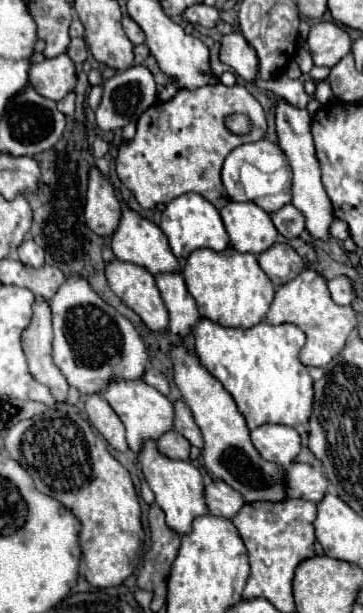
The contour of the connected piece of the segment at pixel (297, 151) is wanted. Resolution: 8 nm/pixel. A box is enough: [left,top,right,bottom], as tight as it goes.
[275,99,333,239]

